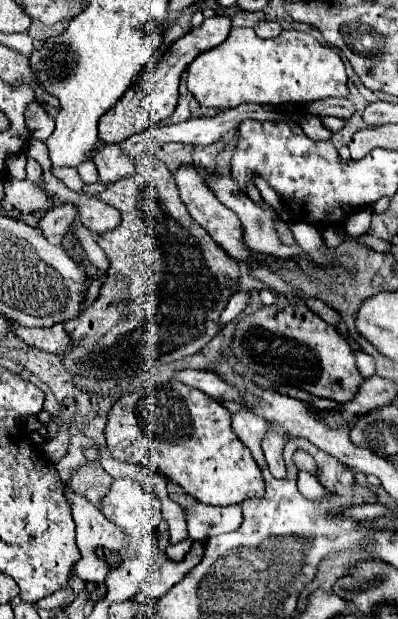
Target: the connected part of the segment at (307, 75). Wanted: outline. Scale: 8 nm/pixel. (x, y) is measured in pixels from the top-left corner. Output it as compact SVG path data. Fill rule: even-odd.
M232 28L222 44L202 52L186 72L188 90L208 108L236 108L242 102L300 108L324 98L348 98L350 94L342 58L298 30L284 30L280 36L264 40L252 28Z

